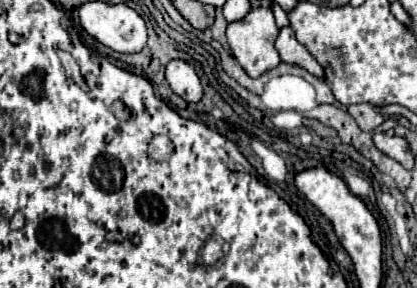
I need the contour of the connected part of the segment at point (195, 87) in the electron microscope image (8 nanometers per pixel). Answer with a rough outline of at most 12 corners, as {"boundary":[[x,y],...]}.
{"boundary":[[171,60],[165,78],[187,102],[199,102],[203,84],[185,60]]}

